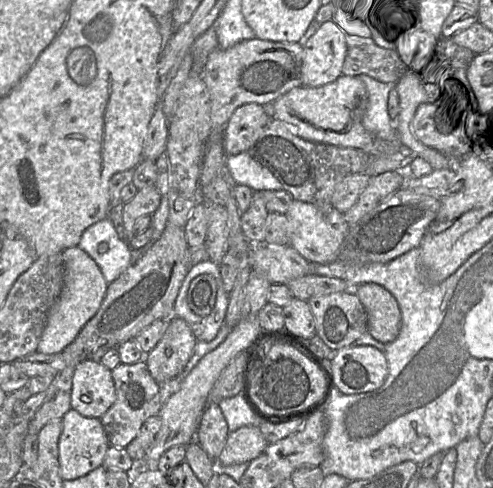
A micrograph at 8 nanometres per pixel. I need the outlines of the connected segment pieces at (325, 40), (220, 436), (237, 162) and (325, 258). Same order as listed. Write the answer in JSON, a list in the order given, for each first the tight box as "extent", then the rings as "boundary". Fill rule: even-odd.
[{"extent":[302,20,347,87],"boundary":[[[333,20],[321,24],[318,31],[302,45],[302,86],[320,87],[343,75],[347,38]]]},{"extent":[194,402,228,462],"boundary":[[[209,402],[201,415],[194,441],[197,441],[207,455],[217,462],[228,433],[228,425],[218,403]]]},{"extent":[225,151,283,191],"boundary":[[[248,151],[227,155],[225,167],[237,184],[248,186],[252,191],[283,190],[272,172],[259,164]]]},{"extent":[285,199,350,264],"boundary":[[[293,199],[285,216],[289,224],[290,246],[303,258],[312,264],[328,264],[337,260],[350,226],[343,213]]]}]

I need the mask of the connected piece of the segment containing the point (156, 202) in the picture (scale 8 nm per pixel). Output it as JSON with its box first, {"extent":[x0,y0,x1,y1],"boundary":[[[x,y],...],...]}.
{"extent":[123,186,161,242],"boundary":[[[156,186],[146,187],[137,191],[135,197],[123,206],[123,222],[125,240],[129,242],[135,236],[134,224],[143,215],[153,215],[161,203],[161,194]]]}

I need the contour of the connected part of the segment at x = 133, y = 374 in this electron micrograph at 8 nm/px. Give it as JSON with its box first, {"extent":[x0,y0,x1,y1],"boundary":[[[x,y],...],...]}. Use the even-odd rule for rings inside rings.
{"extent":[101,361,163,448],"boundary":[[[144,361],[135,364],[120,363],[111,370],[111,374],[116,390],[116,401],[101,417],[101,423],[110,445],[126,448],[138,435],[145,420],[159,414],[163,406],[161,386],[153,379]]]}

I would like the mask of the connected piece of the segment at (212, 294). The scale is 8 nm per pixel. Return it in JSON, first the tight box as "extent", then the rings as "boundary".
{"extent":[187,274,217,318],"boundary":[[[209,274],[194,278],[187,292],[190,309],[201,318],[206,318],[214,308],[217,289],[215,278]]]}

